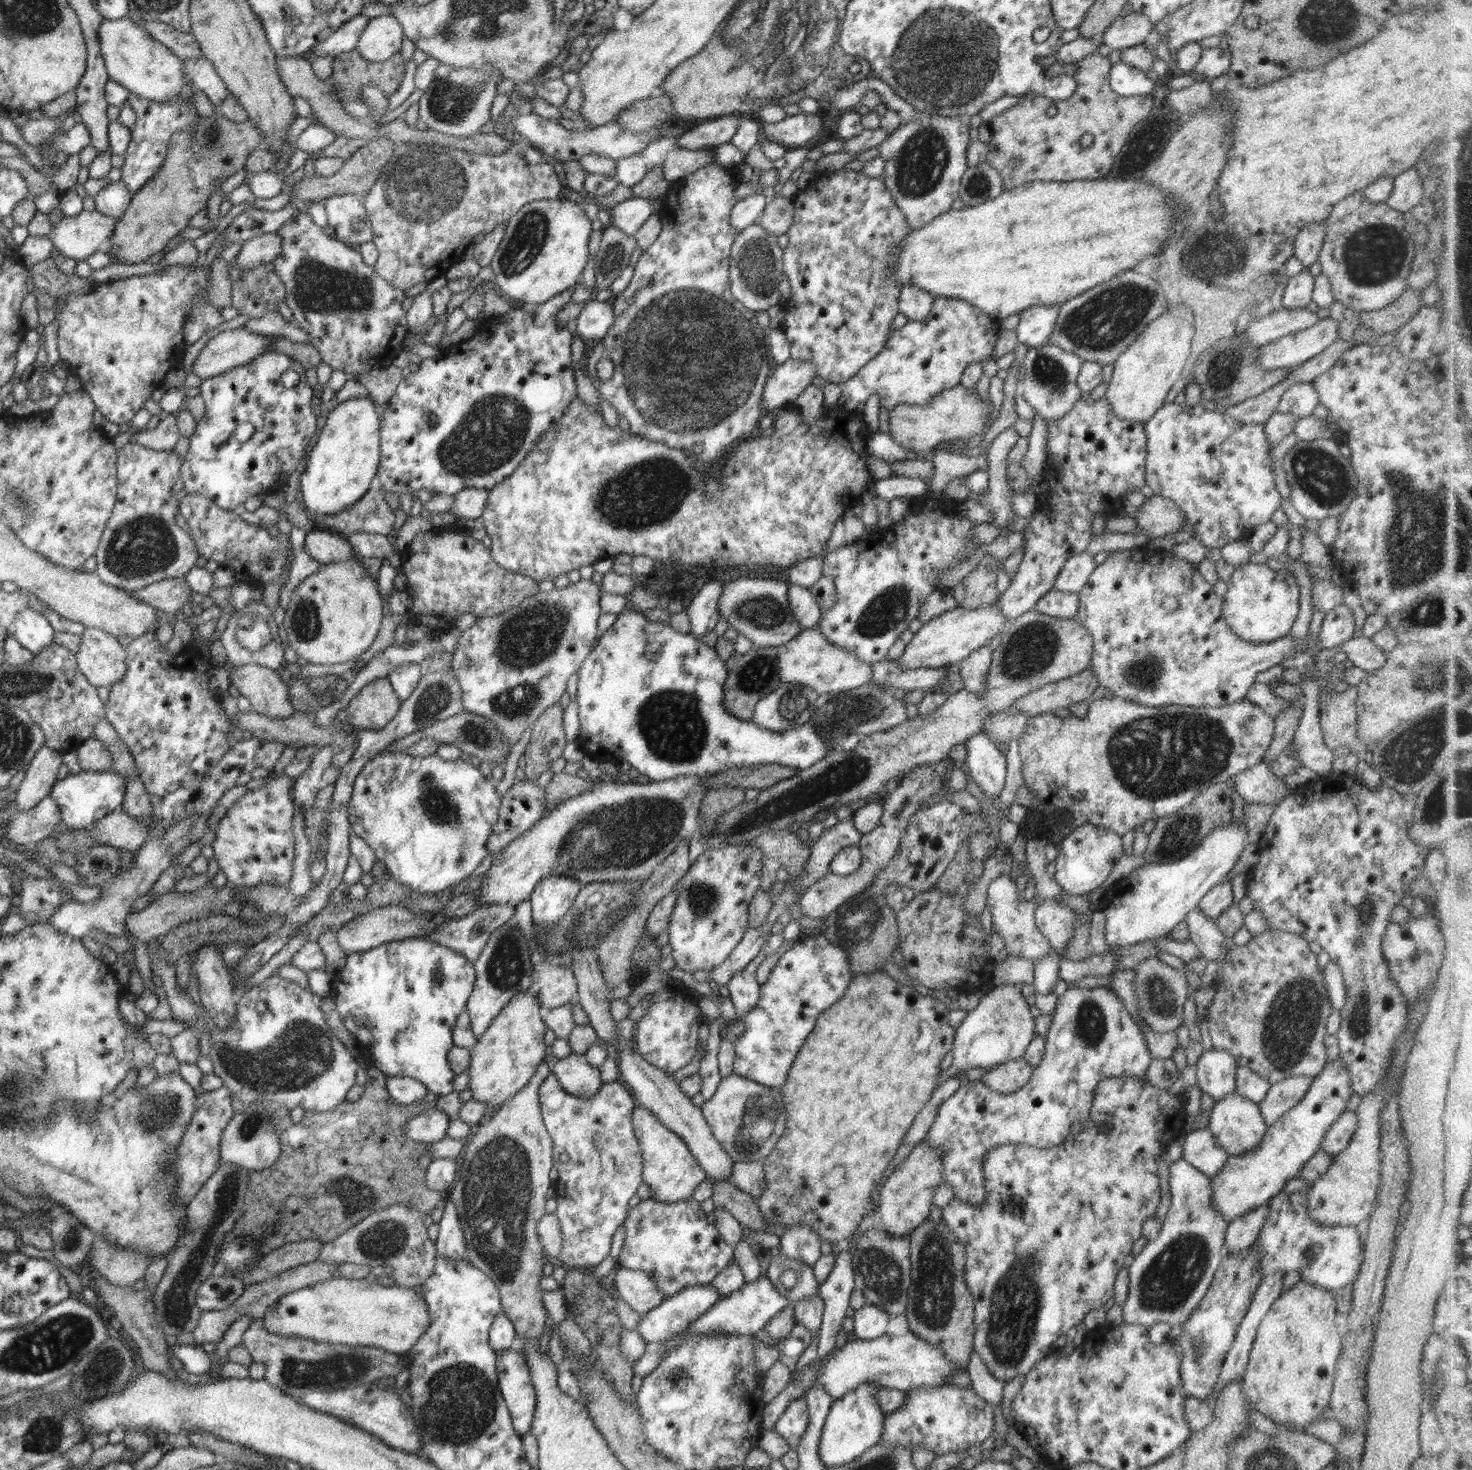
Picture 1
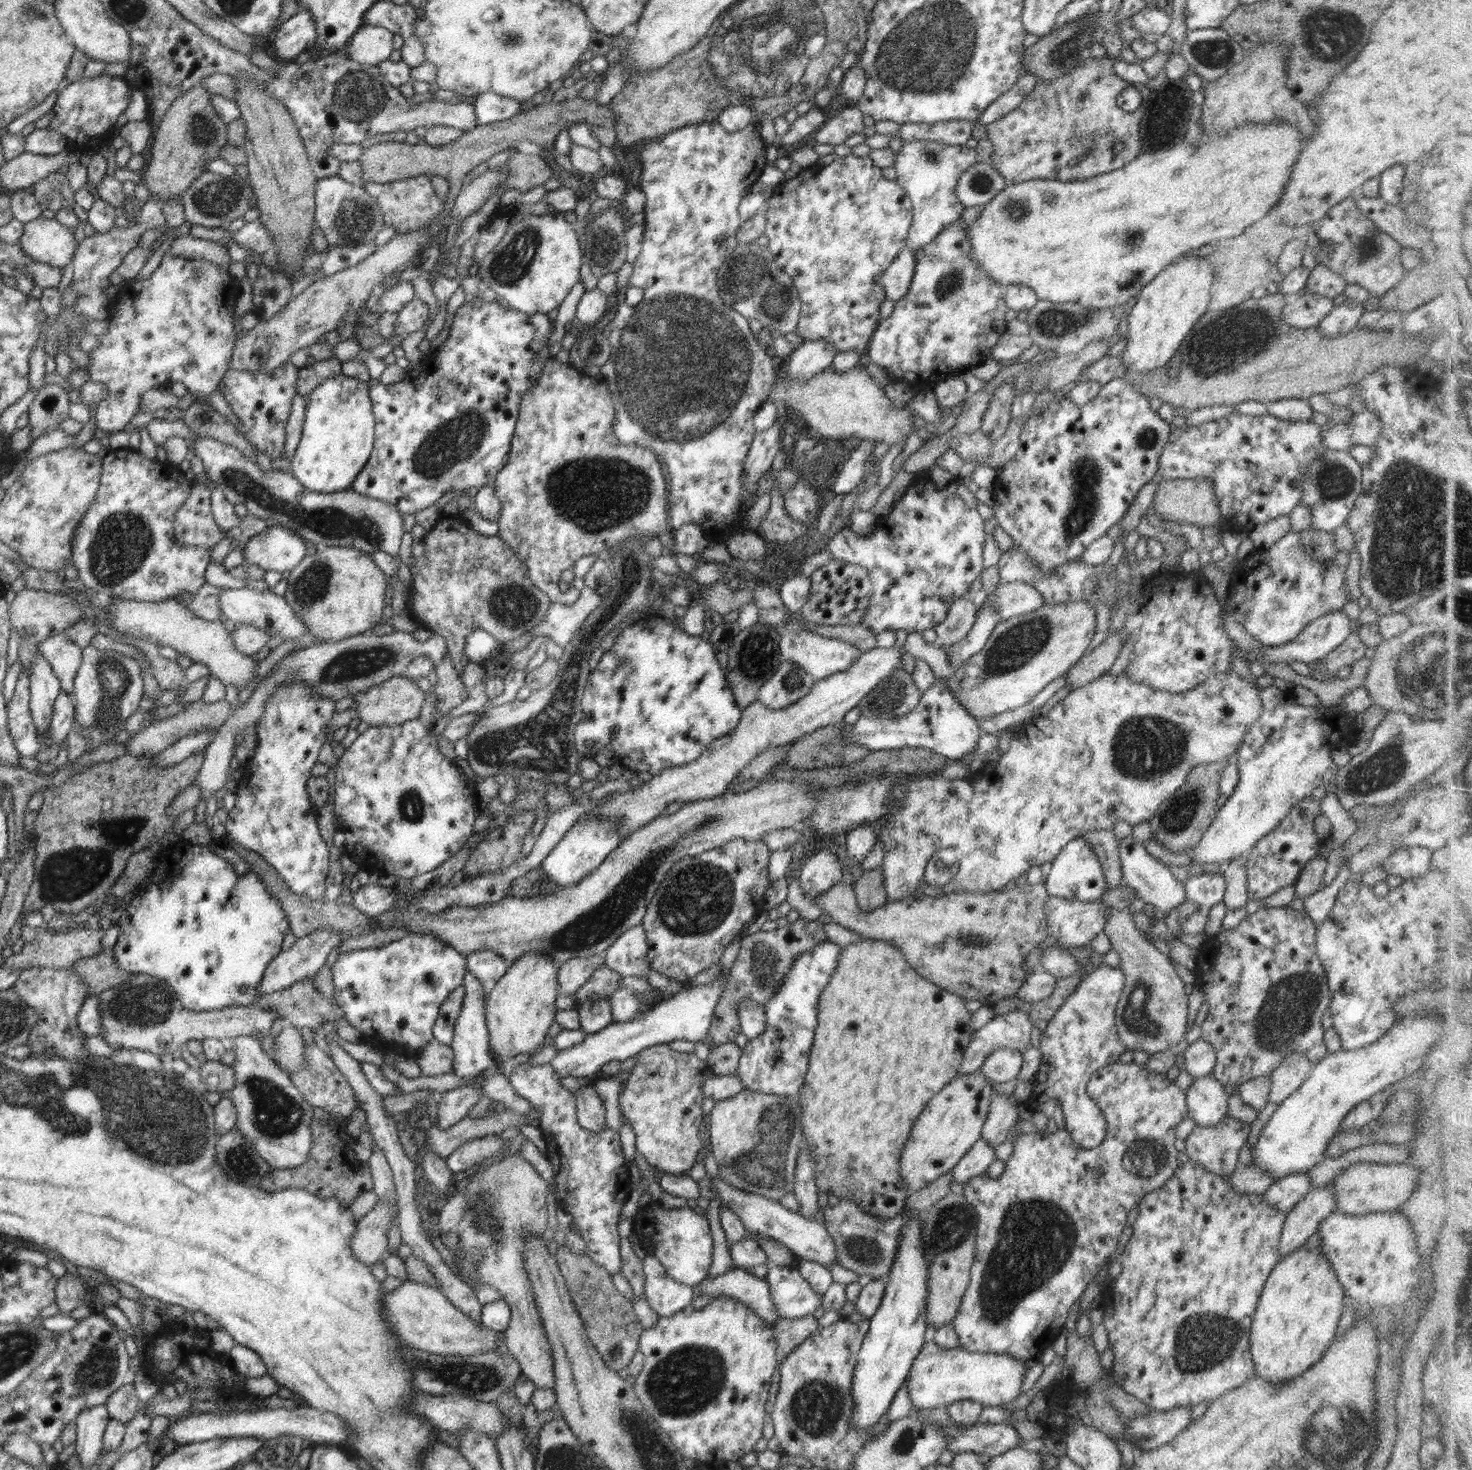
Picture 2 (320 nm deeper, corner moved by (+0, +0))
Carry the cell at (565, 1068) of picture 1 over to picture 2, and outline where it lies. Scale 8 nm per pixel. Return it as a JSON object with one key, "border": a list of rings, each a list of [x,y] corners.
{"border":[[[587,1080],[574,1094],[577,1122],[590,1132],[599,1132],[606,1126],[605,1106],[598,1097],[594,1082]]]}

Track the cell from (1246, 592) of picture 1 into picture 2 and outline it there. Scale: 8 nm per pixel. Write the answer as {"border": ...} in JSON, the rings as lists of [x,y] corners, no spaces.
{"border":[[[1310,526],[1302,532],[1289,532],[1285,536],[1282,536],[1274,546],[1270,546],[1268,549],[1254,549],[1250,555],[1246,556],[1244,560],[1240,561],[1236,571],[1232,574],[1231,585],[1229,586],[1229,599],[1228,602],[1234,606],[1234,618],[1242,624],[1242,626],[1263,646],[1282,646],[1287,642],[1296,638],[1308,624],[1310,624],[1316,618],[1324,617],[1324,614],[1343,611],[1343,607],[1351,602],[1350,589],[1346,585],[1346,578],[1344,569],[1335,564],[1335,557],[1337,555],[1337,548],[1334,545],[1334,533],[1324,532],[1322,530],[1316,530],[1316,528]]]}

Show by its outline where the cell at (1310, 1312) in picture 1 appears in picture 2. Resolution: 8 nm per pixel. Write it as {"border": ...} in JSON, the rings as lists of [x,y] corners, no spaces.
{"border":[[[1302,1246],[1279,1259],[1264,1283],[1249,1332],[1249,1349],[1256,1377],[1262,1377],[1272,1384],[1280,1384],[1300,1376],[1315,1362],[1319,1362],[1328,1345],[1336,1338],[1338,1321],[1343,1307],[1347,1305],[1346,1295],[1340,1285],[1330,1261],[1317,1249]]]}

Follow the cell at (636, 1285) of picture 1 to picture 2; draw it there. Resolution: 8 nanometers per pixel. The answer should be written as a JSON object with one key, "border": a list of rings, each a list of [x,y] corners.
{"border":[[[650,1253],[643,1258],[643,1269],[644,1299],[656,1314],[670,1317],[690,1308],[696,1297],[696,1286],[682,1284],[670,1277],[666,1267]]]}

